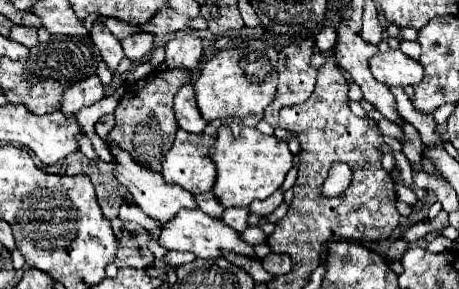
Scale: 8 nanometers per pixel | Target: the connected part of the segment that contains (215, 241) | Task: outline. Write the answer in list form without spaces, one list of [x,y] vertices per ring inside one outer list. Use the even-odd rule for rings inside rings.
[[[183,208],[183,210],[177,212],[177,216],[173,220],[157,222],[157,226],[161,228],[159,244],[167,250],[187,250],[187,252],[193,252],[199,258],[217,258],[221,254],[221,250],[237,252],[237,254],[243,254],[243,256],[253,256],[253,246],[245,244],[239,238],[239,232],[235,232],[233,228],[223,224],[221,220],[207,216],[199,208]]]

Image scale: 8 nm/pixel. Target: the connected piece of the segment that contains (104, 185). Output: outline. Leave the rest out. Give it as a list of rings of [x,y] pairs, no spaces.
[[[87,160],[89,162],[89,172],[93,170],[93,176],[91,176],[91,182],[95,186],[95,192],[97,192],[97,200],[99,200],[99,206],[101,210],[105,212],[105,218],[113,220],[117,218],[119,214],[119,206],[123,204],[125,196],[127,196],[127,190],[125,186],[121,186],[113,174],[113,164],[111,162],[103,162],[103,160]]]

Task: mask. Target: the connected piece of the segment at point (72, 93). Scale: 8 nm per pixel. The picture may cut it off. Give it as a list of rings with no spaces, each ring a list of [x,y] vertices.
[[[91,76],[91,78],[85,78],[85,80],[75,82],[73,86],[65,88],[63,98],[59,102],[61,104],[59,110],[63,114],[77,114],[81,108],[91,106],[101,98],[105,98],[103,84],[101,84],[101,80],[97,76]]]

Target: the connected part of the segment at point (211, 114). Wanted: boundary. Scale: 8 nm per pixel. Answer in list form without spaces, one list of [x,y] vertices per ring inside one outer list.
[[[245,38],[233,48],[227,48],[215,54],[199,72],[197,80],[193,82],[193,88],[195,88],[197,106],[207,122],[213,122],[217,118],[227,120],[229,116],[235,116],[235,118],[241,118],[245,126],[257,126],[257,122],[263,120],[265,106],[273,100],[277,92],[277,50],[261,38]]]

